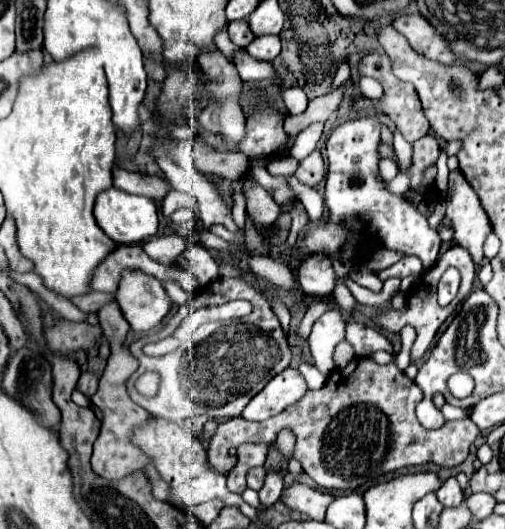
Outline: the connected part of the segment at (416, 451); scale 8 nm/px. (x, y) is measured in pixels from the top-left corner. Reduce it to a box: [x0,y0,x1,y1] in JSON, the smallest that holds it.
[209,356,479,490]

